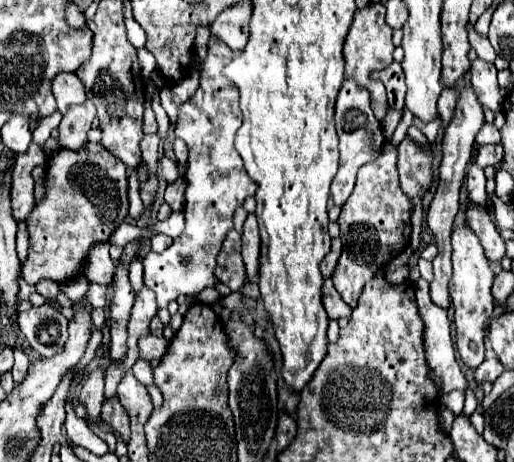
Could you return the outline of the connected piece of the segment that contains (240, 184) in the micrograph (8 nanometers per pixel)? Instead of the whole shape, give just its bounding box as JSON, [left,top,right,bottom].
[141,36,257,308]

